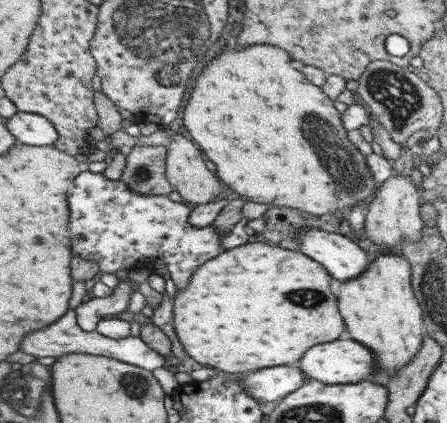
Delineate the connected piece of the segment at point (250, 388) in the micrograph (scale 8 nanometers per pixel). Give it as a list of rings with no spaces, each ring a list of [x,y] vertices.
[[[272,366],[256,370],[240,380],[244,380],[240,384],[247,394],[263,406],[266,402],[281,403],[282,398],[286,399],[288,394],[300,389],[307,377],[302,374],[300,368]]]

